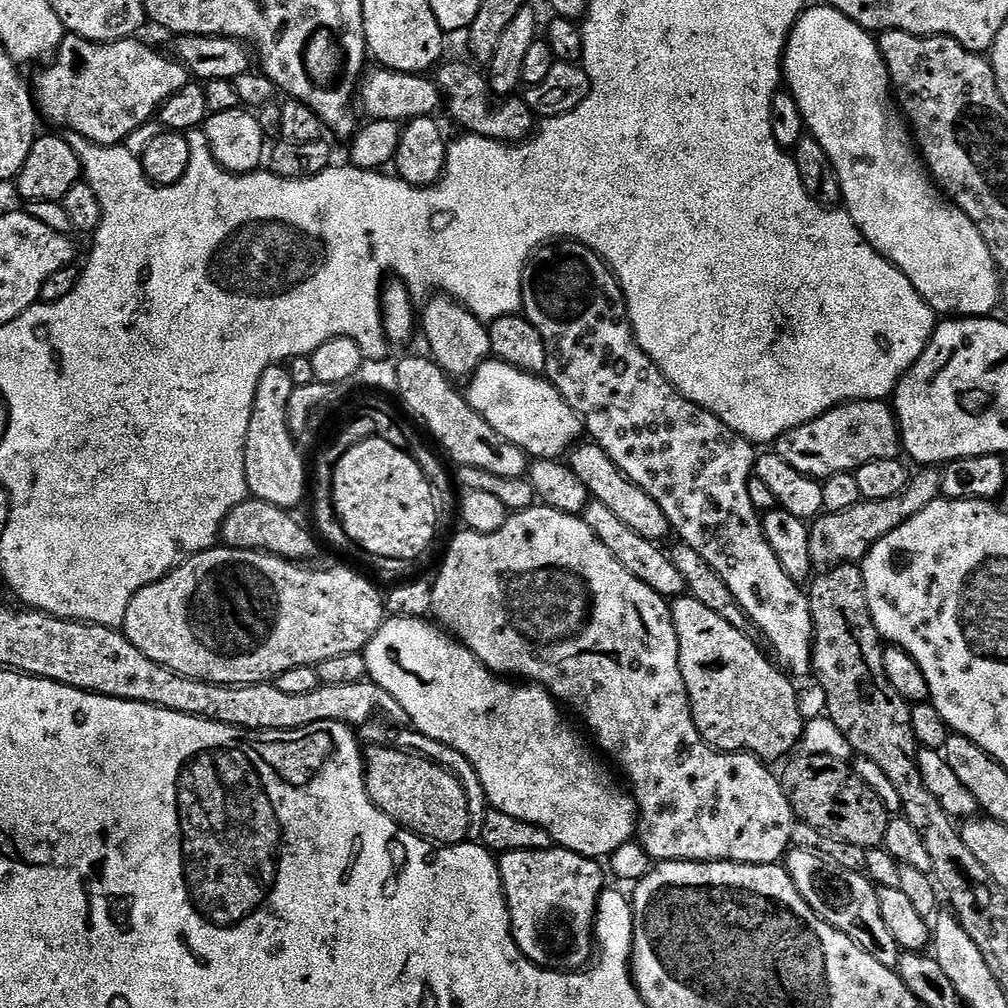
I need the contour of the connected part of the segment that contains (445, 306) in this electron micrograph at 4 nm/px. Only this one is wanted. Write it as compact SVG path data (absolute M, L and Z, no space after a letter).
M447 294L433 295L428 302L424 308L424 316L422 312L422 332L424 328L424 340L428 343L427 351L431 359L450 378L471 378L478 366L482 366L492 356L488 324Z

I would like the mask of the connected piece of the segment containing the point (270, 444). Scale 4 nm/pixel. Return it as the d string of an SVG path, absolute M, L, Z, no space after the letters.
M284 366L268 368L258 382L250 414L250 430L246 434L244 465L248 491L255 499L265 500L279 508L296 510L303 500L305 503L310 472L309 469L308 472L304 469L304 456L300 453L301 445L292 436L290 426L286 422L286 406L290 402L290 394L294 387L294 379L292 380L291 374L286 369Z

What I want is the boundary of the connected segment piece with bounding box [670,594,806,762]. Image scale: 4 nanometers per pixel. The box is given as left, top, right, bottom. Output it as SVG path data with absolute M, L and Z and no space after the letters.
M677 596L671 601L670 607L674 630L678 634L682 682L686 682L692 717L702 739L720 752L751 752L765 762L780 759L783 761L789 754L795 753L804 739L806 716L800 713L796 688L791 684L793 681L767 655L764 657L760 653L753 637L744 636L734 630L730 622L718 618L714 610L702 606L702 602L698 602L693 596Z

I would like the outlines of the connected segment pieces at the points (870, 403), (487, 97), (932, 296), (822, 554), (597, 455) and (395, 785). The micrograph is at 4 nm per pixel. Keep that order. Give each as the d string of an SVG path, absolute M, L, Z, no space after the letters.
M849 400L846 404L837 404L826 414L798 426L794 430L786 430L774 441L774 451L780 455L782 462L794 466L798 474L815 476L823 482L829 476L843 472L855 473L857 468L866 466L866 462L875 460L895 460L901 455L900 427L896 424L896 413L891 403L882 400Z
M441 63L435 69L434 83L440 90L446 112L448 108L453 122L461 124L465 133L500 140L504 144L522 144L533 135L538 117L533 114L523 98L501 99L500 108L496 108L497 101L492 95L492 87L489 86L487 75L481 69L479 72L478 69L471 68L476 67L471 63L468 63L469 65L446 63Z
M821 6L821 8L805 7L800 17L796 19L796 24L792 27L792 33L788 35L788 45L784 48L784 58L782 61L782 80L786 88L788 84L789 90L792 91L792 100L796 103L796 108L800 111L800 116L804 119L805 126L808 127L805 129L807 129L814 139L822 142L822 150L826 150L826 154L830 154L830 162L838 174L843 207L852 216L852 221L858 226L858 230L862 235L876 247L877 252L881 256L885 256L899 272L906 274L906 278L910 278L914 290L918 290L921 298L937 314L943 314L948 318L991 317L995 313L992 311L995 310L996 303L1000 300L1001 273L996 267L994 258L990 254L990 250L986 246L982 234L978 234L978 226L973 220L966 218L964 211L956 207L940 191L936 181L932 179L918 151L917 145L914 143L914 137L909 125L906 123L894 99L892 80L888 77L888 63L882 58L877 37L862 26L858 26L858 22L854 22L846 14L842 14L838 10L827 6Z
M924 466L919 469L920 472L909 479L906 490L894 498L882 498L881 500L862 500L850 510L841 512L824 512L811 521L810 524L810 558L817 569L827 570L837 568L840 564L856 564L863 561L864 555L890 530L902 526L918 510L926 510L930 502L941 499L942 478L940 472L935 467Z
M591 442L577 443L571 449L570 463L574 474L578 474L578 479L586 485L589 497L602 502L602 506L607 506L613 514L618 514L618 518L622 518L622 522L626 522L626 526L630 526L634 534L642 534L642 538L657 542L664 542L664 539L670 536L668 519L666 514L662 514L662 506L658 506L658 502L654 502L654 498L650 498L646 490L642 490L633 480L626 478L626 474L618 470L618 466L606 454L606 450Z
M369 745L365 749L367 792L376 808L400 827L434 844L465 843L471 833L469 804L464 787L445 768L393 748Z

